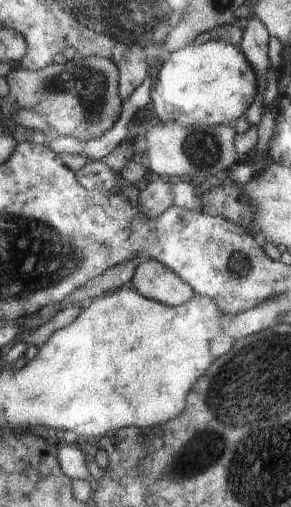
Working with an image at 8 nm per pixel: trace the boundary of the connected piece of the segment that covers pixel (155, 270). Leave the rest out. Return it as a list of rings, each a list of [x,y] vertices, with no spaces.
[[[151,259],[135,268],[131,284],[141,296],[169,307],[181,306],[195,296],[195,290],[187,282],[171,269]]]

